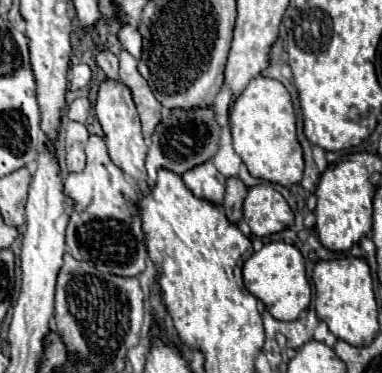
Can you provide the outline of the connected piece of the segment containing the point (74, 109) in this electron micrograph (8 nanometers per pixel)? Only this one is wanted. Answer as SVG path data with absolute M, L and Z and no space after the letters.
M79 96L79 98L75 98L75 100L69 104L67 116L69 116L71 120L75 120L75 122L85 122L85 120L89 118L89 112L91 112L91 102L89 102L89 98Z

